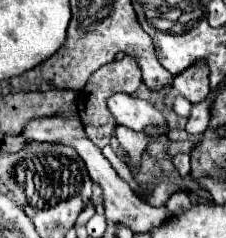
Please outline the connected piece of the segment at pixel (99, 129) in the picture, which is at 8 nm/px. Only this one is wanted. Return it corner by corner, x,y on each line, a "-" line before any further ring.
125,56
123,60
115,60
115,62
109,62
105,66
101,66
99,70
95,70
91,74
91,78
87,80
85,88
79,92
79,100
77,100
77,108
79,108
79,116
81,116
81,122
85,126
85,132
87,136
93,140
93,144
97,144
99,148
107,146
109,144
109,138
113,134
113,128
115,128
115,118
109,114
105,102
111,94
115,92
129,92
133,94
137,88
139,88
139,82
141,82
141,70
139,66
133,62
133,58

